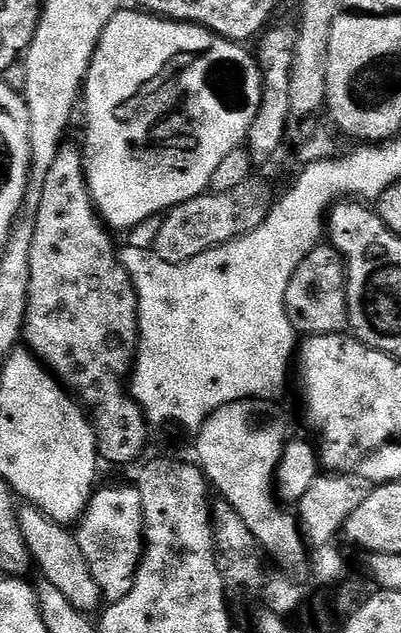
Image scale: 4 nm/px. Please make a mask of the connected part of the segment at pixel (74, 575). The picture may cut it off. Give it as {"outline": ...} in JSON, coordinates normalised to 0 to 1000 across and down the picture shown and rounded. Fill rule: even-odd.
{"outline":[[[57,796],[42,806],[42,817],[50,845],[70,864],[77,888],[105,904],[102,916],[130,921],[130,927],[155,935],[160,946],[170,946],[170,953],[202,968],[232,970],[232,962],[257,954],[254,935],[249,927],[239,927],[239,915],[229,915],[229,902],[200,870],[192,847],[172,834],[120,820],[120,814],[102,810],[87,798]]]}

